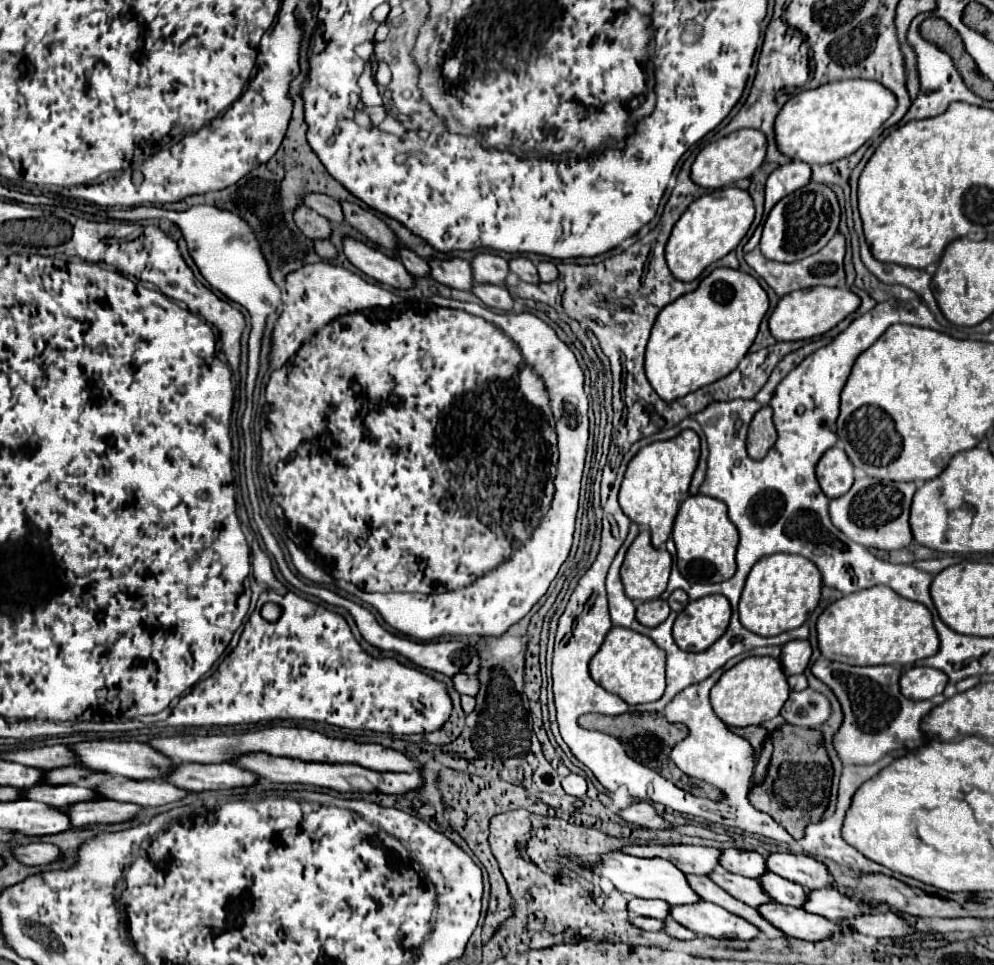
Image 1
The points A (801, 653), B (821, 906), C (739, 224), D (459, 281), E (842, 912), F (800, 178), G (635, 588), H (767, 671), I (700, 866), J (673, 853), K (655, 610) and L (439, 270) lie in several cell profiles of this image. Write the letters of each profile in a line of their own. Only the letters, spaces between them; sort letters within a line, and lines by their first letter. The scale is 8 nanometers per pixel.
A
B E
C
D L
F
G
H
I J
K

